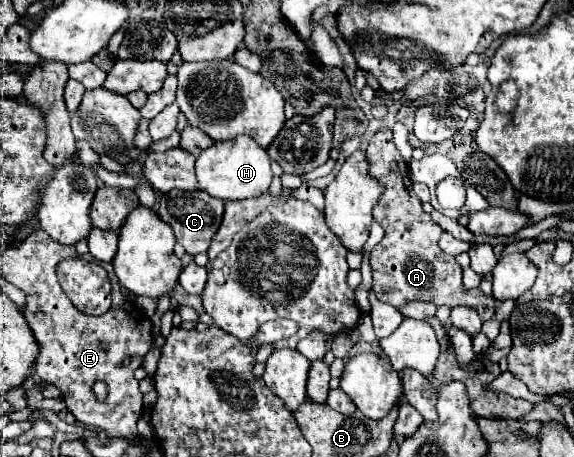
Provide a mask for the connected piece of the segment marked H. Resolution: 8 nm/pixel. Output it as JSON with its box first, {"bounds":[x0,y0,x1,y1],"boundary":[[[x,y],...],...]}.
{"bounds":[196,134,272,200],"boundary":[[[242,134],[234,140],[222,140],[214,142],[212,146],[204,148],[202,154],[196,158],[196,176],[200,190],[212,194],[220,200],[244,200],[244,198],[256,198],[264,192],[268,192],[272,170],[270,170],[270,158],[264,148],[260,148],[250,136]]]}

